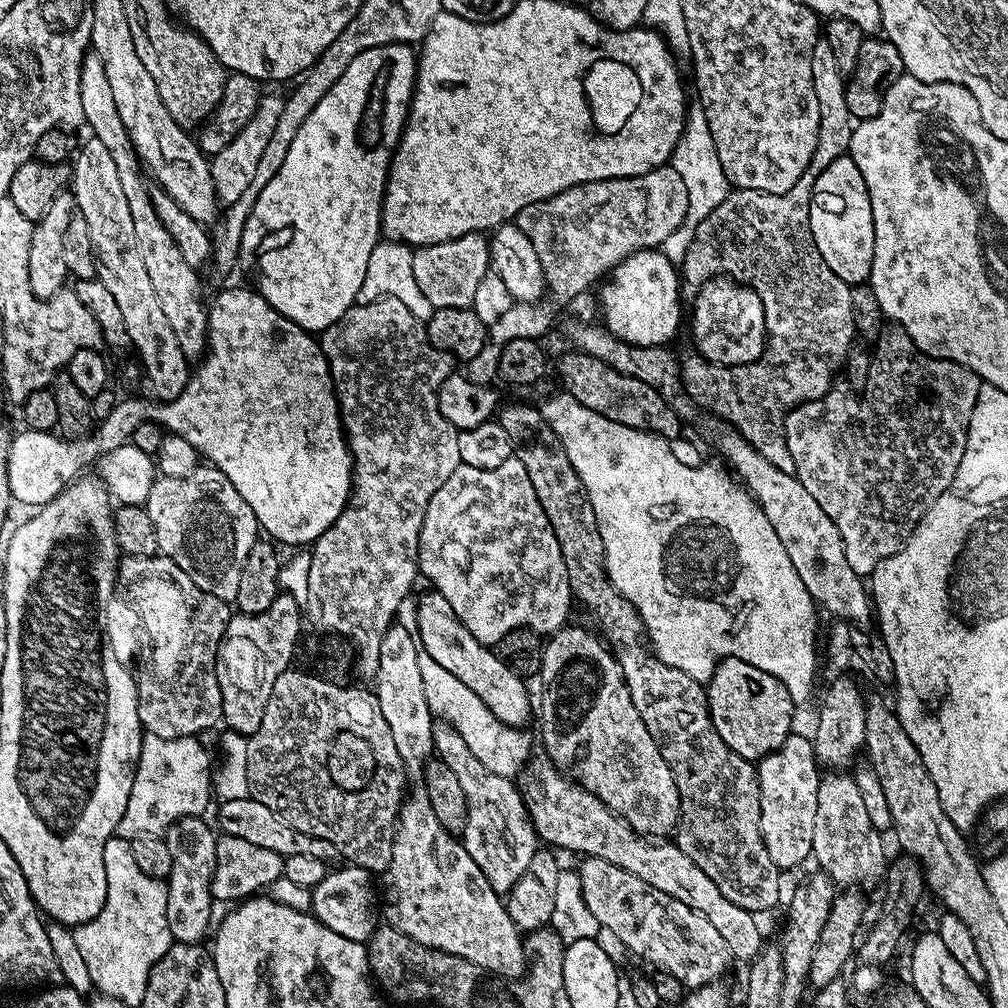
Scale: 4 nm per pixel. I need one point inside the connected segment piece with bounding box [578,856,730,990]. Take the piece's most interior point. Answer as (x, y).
(675, 939)

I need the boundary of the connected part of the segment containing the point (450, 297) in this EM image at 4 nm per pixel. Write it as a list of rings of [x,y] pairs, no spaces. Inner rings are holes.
[[[471,232],[450,242],[421,245],[413,251],[413,271],[416,292],[437,308],[471,307],[477,287],[490,270],[489,239],[479,232]]]

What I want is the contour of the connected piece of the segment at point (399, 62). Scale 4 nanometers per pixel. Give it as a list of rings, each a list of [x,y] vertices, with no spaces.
[[[387,44],[386,46],[374,46],[370,50],[362,50],[350,66],[334,82],[334,86],[326,95],[320,99],[318,106],[310,110],[310,118],[302,122],[301,129],[295,135],[286,153],[286,160],[278,170],[277,176],[271,178],[270,182],[262,189],[262,194],[254,203],[254,208],[250,210],[246,220],[245,229],[242,230],[242,246],[238,257],[239,267],[245,268],[250,275],[256,279],[254,283],[255,291],[260,293],[278,314],[290,318],[299,328],[305,328],[313,334],[323,334],[346,310],[350,310],[352,305],[357,303],[356,295],[358,290],[362,290],[362,278],[366,278],[366,266],[370,266],[370,254],[374,254],[374,246],[382,239],[382,229],[380,226],[380,211],[384,205],[384,188],[388,184],[388,170],[392,167],[392,156],[396,152],[396,147],[400,144],[400,136],[404,132],[404,125],[408,122],[408,113],[412,106],[412,93],[416,90],[416,69],[418,67],[418,52],[411,44]]]

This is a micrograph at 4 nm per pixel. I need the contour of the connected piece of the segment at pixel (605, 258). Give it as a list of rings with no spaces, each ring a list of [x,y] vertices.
[[[665,166],[641,176],[595,180],[567,188],[550,198],[526,206],[516,215],[514,222],[522,234],[530,238],[538,253],[547,295],[552,295],[560,304],[568,304],[575,296],[582,295],[592,283],[595,285],[601,278],[607,277],[627,256],[643,252],[645,248],[659,249],[663,241],[684,224],[687,202],[686,185],[681,175],[671,166]]]

